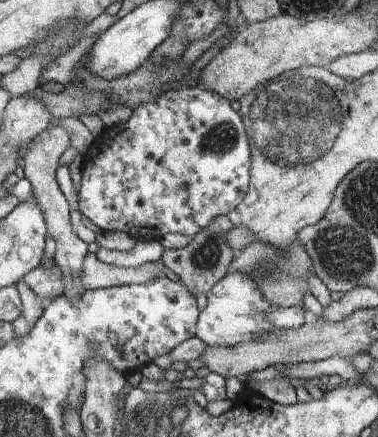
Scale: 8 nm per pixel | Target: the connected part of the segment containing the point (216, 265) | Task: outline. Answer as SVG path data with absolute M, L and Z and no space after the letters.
M229 215L218 216L210 226L206 226L196 237L193 237L190 244L183 249L164 248L162 261L165 266L176 273L182 282L190 289L190 292L201 293L208 296L209 292L228 273L228 268L235 257L234 250L226 242L226 234L234 228L234 223Z

